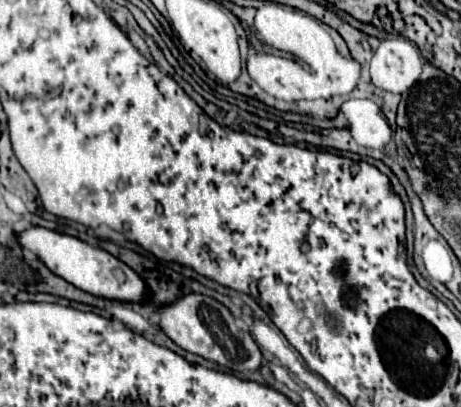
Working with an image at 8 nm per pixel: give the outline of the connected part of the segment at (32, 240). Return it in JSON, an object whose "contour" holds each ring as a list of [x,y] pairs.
{"contour":[[[29,226],[27,230],[17,234],[17,242],[23,250],[33,252],[53,274],[61,276],[63,280],[71,282],[73,286],[109,300],[121,300],[121,302],[141,302],[145,300],[145,284],[143,280],[121,260],[111,256],[105,250],[97,250],[89,246],[87,242],[81,242],[79,238],[59,234],[55,230],[47,230],[43,226]]]}

